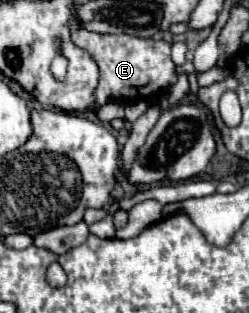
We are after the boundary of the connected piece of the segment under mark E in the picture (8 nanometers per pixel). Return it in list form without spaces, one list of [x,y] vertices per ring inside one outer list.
[[[86,28],[74,30],[74,44],[88,50],[94,60],[98,62],[99,80],[96,88],[96,102],[98,106],[108,102],[136,102],[140,98],[150,98],[156,92],[170,88],[176,84],[176,72],[174,62],[170,60],[170,44],[164,40],[151,38],[126,38],[124,34],[118,36],[106,36],[106,34],[94,34]]]

